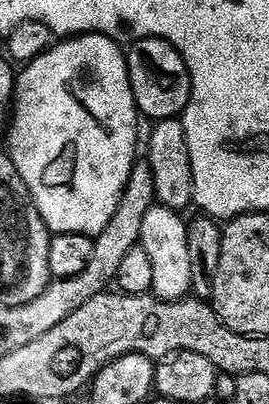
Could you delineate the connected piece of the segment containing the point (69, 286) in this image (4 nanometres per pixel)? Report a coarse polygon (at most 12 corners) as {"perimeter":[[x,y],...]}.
{"perimeter":[[135,161],[88,268],[51,281],[25,307],[48,333],[117,279],[155,205],[149,161]]}

